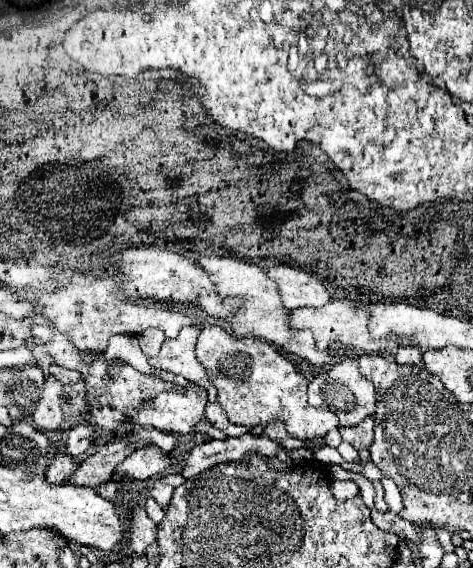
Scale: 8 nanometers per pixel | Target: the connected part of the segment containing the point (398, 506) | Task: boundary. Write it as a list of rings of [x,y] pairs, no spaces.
[[[384,478],[382,480],[382,484],[384,484],[384,492],[386,492],[386,504],[388,504],[388,508],[392,510],[392,512],[402,512],[402,498],[400,498],[400,490],[396,488],[396,486],[388,486],[388,484],[392,484],[388,478]]]

